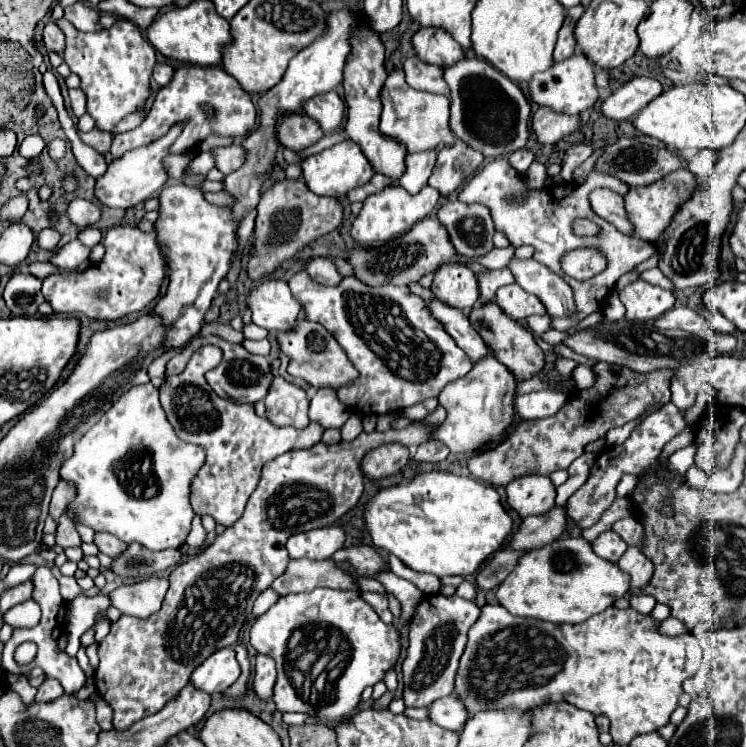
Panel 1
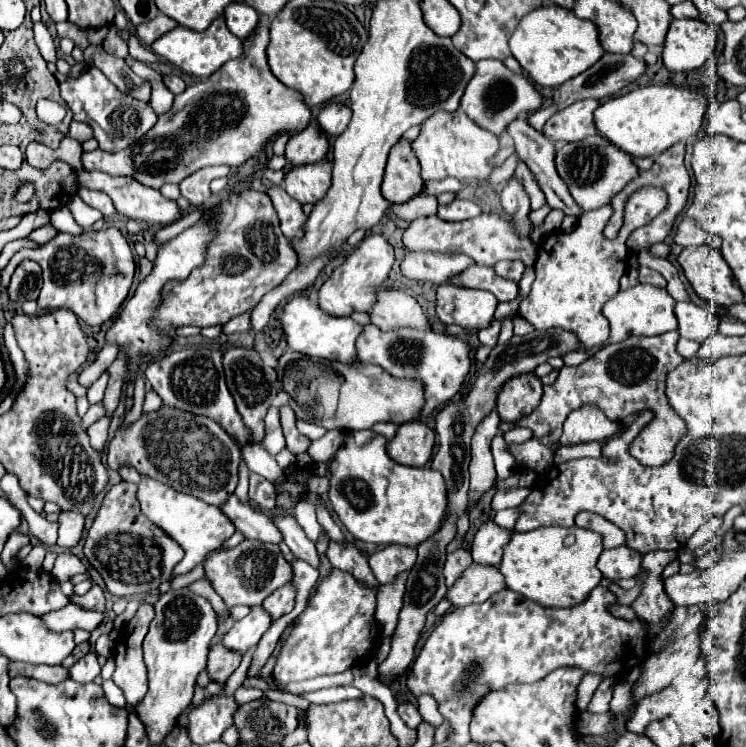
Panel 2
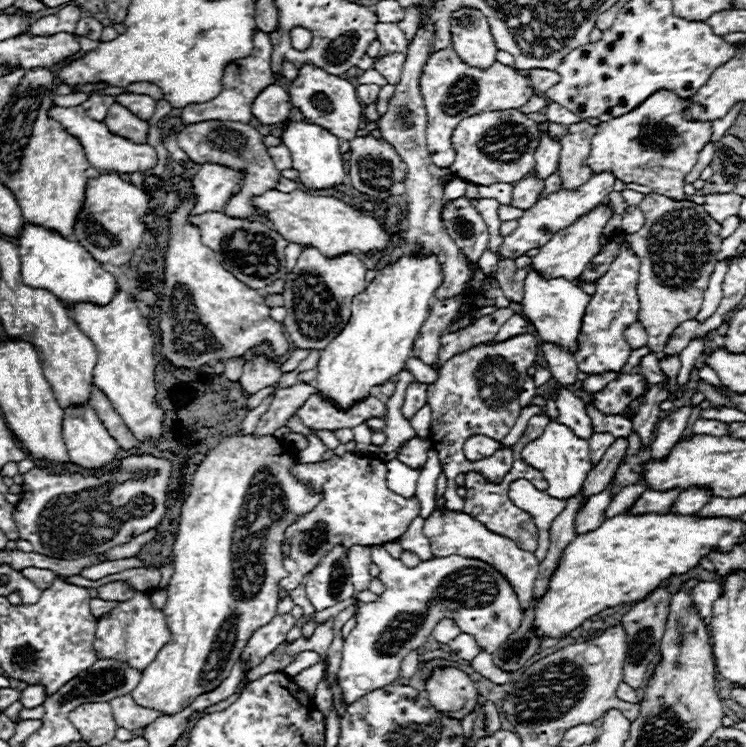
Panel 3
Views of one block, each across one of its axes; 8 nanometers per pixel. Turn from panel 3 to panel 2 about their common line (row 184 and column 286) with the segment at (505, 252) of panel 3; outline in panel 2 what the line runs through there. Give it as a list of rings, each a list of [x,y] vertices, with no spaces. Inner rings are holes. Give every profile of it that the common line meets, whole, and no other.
[[[290,580],[290,584],[284,584],[282,588],[278,588],[276,592],[272,592],[272,594],[264,600],[264,608],[266,608],[274,618],[278,618],[278,616],[282,616],[282,614],[292,612],[294,600],[296,600],[296,586],[294,586],[294,582]]]

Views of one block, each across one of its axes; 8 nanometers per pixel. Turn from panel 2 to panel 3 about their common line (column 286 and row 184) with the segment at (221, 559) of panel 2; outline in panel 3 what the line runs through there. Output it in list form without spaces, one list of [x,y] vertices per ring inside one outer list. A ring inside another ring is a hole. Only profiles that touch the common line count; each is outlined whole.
[[[576,122],[568,126],[568,134],[562,138],[558,169],[561,189],[575,189],[588,182],[594,175],[589,167],[584,167],[584,160],[590,152],[590,140],[596,134],[596,126],[590,122]]]

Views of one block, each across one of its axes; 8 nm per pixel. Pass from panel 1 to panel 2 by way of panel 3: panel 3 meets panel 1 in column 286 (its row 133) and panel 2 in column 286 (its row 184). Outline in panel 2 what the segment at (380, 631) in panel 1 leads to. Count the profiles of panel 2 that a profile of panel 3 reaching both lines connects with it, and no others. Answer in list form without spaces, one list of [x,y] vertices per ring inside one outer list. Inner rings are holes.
[[[332,570],[332,574],[320,582],[316,594],[308,600],[308,606],[298,616],[292,634],[278,656],[274,678],[282,684],[302,682],[324,674],[344,672],[360,662],[364,654],[368,658],[378,642],[378,624],[374,620],[374,612],[376,594],[360,586],[352,574]]]

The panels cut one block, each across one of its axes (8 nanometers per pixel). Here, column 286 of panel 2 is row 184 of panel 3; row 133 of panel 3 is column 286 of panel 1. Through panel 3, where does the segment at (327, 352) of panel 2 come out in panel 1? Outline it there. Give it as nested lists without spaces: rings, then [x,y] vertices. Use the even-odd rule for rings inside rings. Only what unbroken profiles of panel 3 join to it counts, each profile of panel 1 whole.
[[[266,278],[260,286],[246,294],[246,308],[252,312],[252,322],[268,332],[294,328],[302,308],[292,298],[284,280]]]

